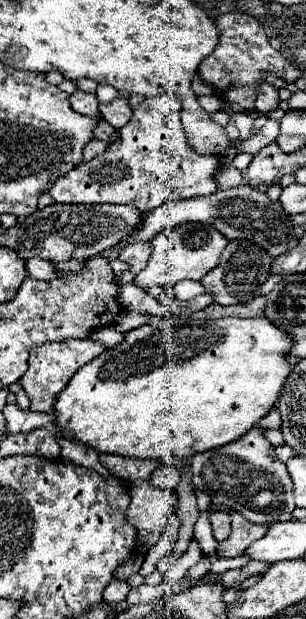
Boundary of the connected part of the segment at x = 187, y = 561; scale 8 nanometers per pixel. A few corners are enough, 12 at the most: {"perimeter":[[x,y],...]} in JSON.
{"perimeter":[[192,540],[188,552],[166,574],[180,580],[200,558],[198,542]]}

